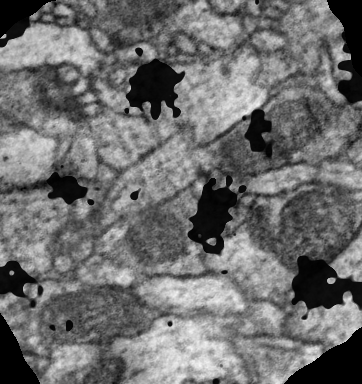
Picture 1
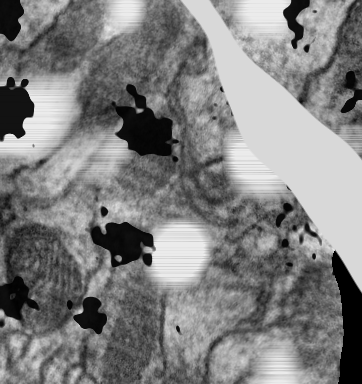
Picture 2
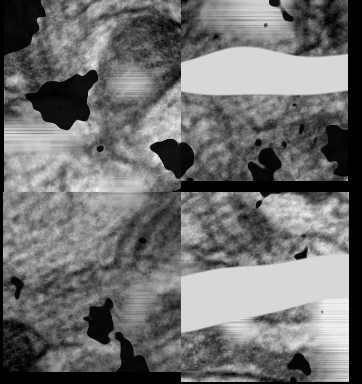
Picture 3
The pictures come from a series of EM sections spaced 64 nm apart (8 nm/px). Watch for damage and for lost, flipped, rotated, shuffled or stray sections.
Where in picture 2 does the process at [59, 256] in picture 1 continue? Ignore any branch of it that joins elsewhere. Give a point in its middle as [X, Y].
[193, 57]

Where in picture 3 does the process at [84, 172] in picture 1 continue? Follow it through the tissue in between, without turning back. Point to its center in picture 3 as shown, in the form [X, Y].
[281, 245]

